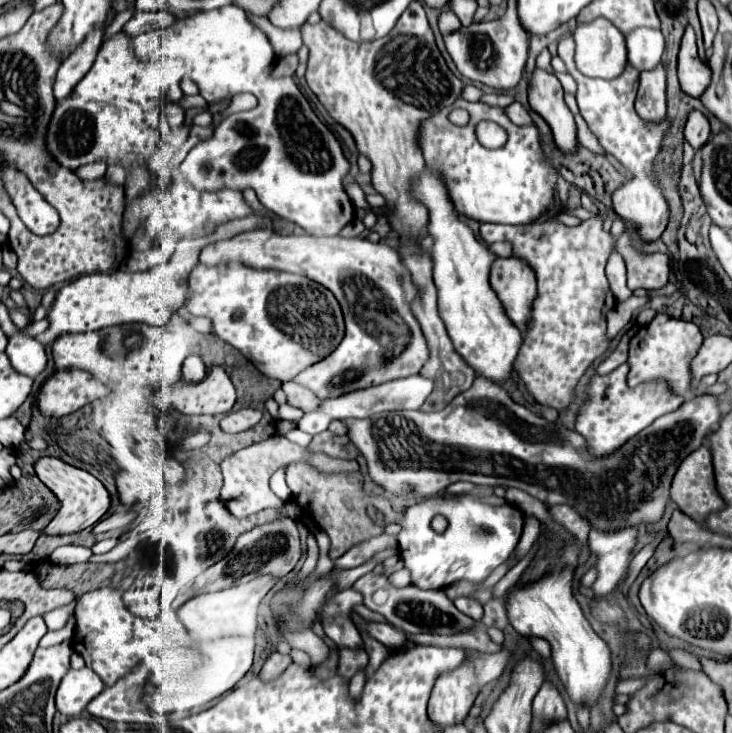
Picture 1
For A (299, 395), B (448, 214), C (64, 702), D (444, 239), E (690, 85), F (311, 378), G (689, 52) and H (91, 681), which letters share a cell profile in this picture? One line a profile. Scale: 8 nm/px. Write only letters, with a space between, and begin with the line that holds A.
A
B D
C H
E G
F

